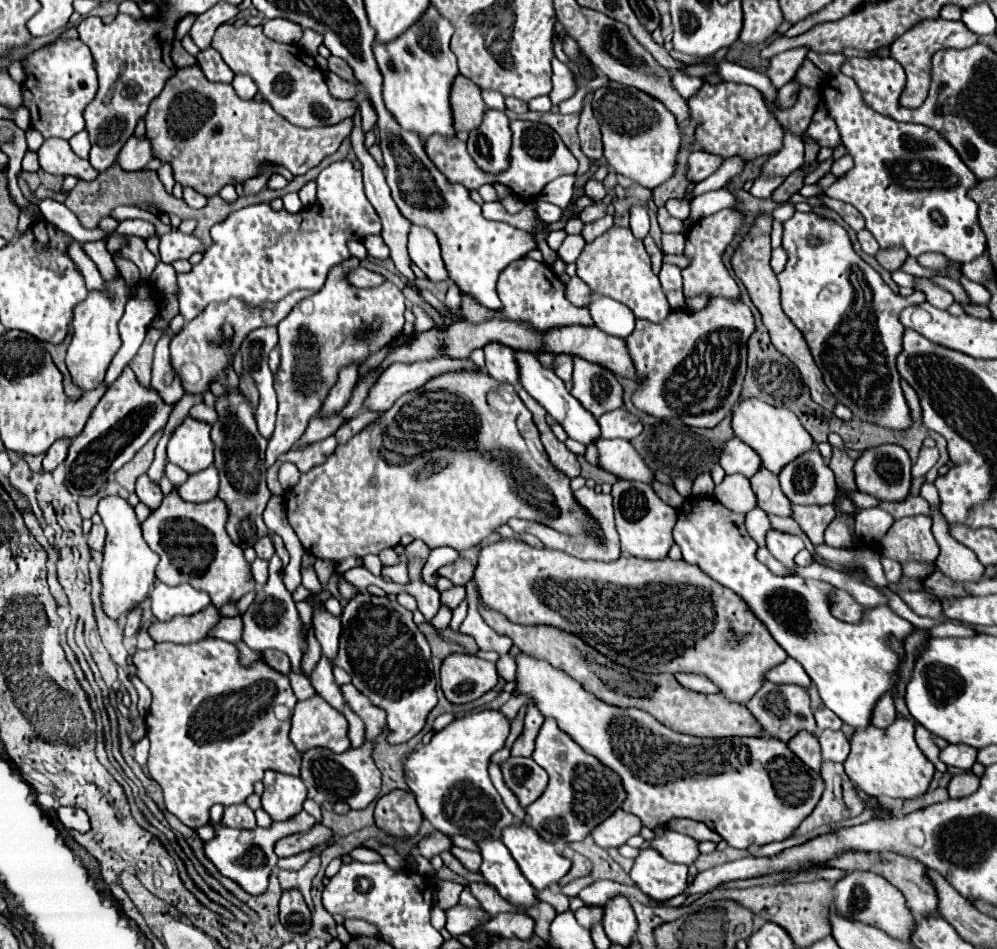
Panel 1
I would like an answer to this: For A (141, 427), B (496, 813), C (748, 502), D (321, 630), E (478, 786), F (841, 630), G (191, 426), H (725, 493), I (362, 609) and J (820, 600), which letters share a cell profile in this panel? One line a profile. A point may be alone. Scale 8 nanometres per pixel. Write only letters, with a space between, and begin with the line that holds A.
A
B E
C H
D
F J
G
I

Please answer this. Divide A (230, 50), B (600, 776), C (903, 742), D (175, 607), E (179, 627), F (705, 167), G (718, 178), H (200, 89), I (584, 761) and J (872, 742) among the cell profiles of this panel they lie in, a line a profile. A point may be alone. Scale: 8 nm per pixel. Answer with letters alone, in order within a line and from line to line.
A
B I
C J
D
E
F
G
H

